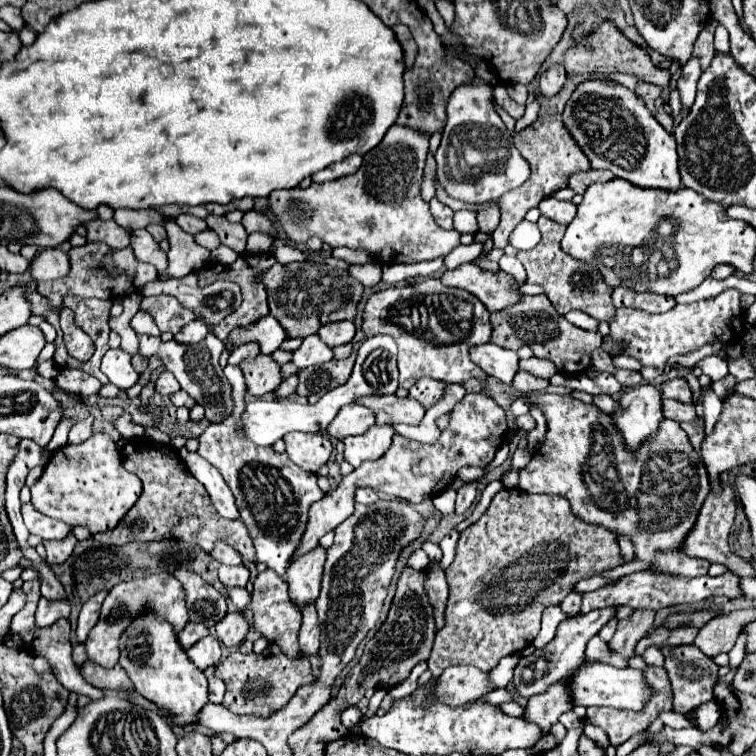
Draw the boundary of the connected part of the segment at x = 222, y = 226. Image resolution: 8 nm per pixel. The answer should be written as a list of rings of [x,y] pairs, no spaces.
[[[207,216],[207,226],[215,230],[221,238],[221,244],[229,246],[237,254],[245,252],[245,242],[247,242],[247,232],[241,224],[231,224],[227,222],[225,216]]]

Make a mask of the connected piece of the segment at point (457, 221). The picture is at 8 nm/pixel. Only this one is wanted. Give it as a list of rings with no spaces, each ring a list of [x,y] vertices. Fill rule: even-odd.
[[[459,210],[453,216],[454,229],[459,234],[475,234],[479,228],[477,224],[477,212],[475,210]]]

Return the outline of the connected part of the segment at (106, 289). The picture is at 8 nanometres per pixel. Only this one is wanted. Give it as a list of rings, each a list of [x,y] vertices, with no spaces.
[[[87,242],[85,246],[81,248],[71,248],[69,250],[69,260],[71,260],[71,272],[61,278],[61,280],[38,282],[36,290],[43,296],[49,298],[59,298],[63,305],[63,298],[67,294],[73,294],[73,296],[81,296],[81,298],[113,298],[113,296],[127,296],[131,292],[137,292],[141,294],[143,286],[147,282],[153,282],[157,280],[157,270],[149,264],[143,264],[135,258],[133,254],[133,248],[127,246],[123,250],[115,250],[113,252],[113,262],[117,264],[117,268],[123,272],[119,276],[107,276],[105,270],[99,268],[99,262],[103,260],[103,256],[109,252],[109,246],[105,246],[103,242]]]

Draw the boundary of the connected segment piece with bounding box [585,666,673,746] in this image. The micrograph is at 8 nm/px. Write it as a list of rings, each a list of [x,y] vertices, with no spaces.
[[[649,666],[649,670],[645,670],[645,678],[649,686],[653,686],[655,696],[645,704],[643,710],[631,712],[617,708],[587,708],[585,720],[603,728],[609,734],[613,746],[619,746],[633,734],[647,730],[661,710],[673,710],[673,694],[669,688],[667,672],[663,668]]]

